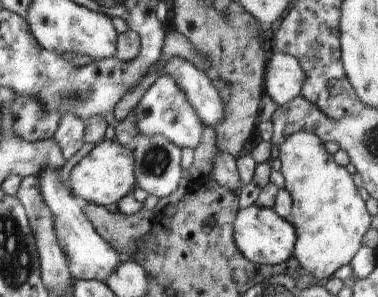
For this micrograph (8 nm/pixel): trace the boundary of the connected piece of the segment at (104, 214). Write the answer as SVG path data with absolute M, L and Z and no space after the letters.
M86 203L82 210L94 230L117 250L122 260L126 260L134 252L135 242L150 230L154 217L153 211L149 211L144 205L131 215L123 215L118 210L113 212L113 208L94 203Z

